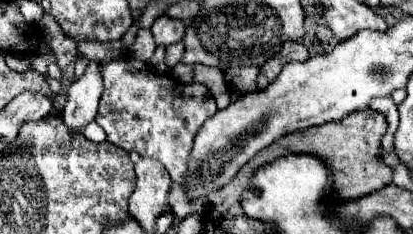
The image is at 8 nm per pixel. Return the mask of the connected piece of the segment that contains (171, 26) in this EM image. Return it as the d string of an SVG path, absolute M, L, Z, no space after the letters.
M157 17L153 27L151 27L151 33L153 33L157 45L167 47L167 45L177 43L177 41L183 39L185 23L179 21L179 19L171 19L171 17Z

